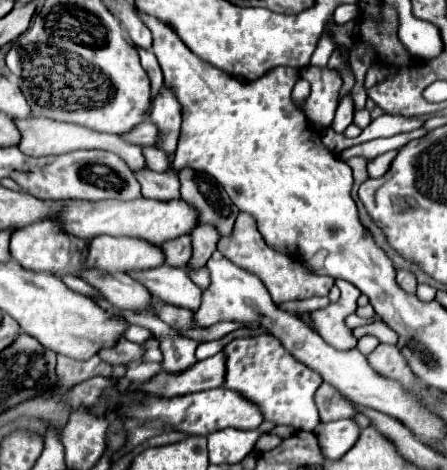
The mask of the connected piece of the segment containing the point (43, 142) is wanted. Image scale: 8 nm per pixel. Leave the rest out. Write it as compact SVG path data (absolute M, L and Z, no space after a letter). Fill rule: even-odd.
M32 117L28 121L16 121L20 133L22 133L22 141L20 141L20 151L28 157L44 157L44 155L58 155L58 153L70 153L76 149L104 149L104 151L112 151L116 155L120 155L130 169L148 169L146 167L146 159L142 155L142 147L130 145L126 141L122 141L118 135L110 135L110 133L98 133L80 125L68 125L68 123L60 123L60 121L48 121L42 117Z

